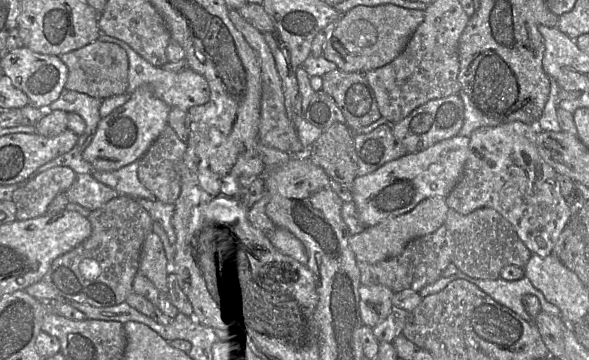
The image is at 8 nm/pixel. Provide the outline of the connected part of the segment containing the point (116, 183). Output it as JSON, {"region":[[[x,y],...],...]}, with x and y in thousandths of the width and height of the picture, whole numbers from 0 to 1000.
{"region":[[[233,444],[200,472],[160,475],[156,486],[165,503],[194,525],[202,544],[267,556],[263,542],[238,506],[234,464]]]}

